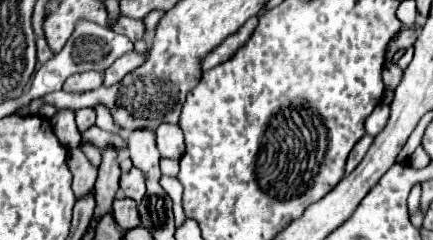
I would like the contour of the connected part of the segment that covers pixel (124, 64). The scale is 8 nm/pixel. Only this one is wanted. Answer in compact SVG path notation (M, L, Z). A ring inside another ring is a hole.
M130 52L130 54L124 54L120 56L106 72L104 72L104 86L112 86L116 82L120 82L126 74L130 74L132 70L136 70L140 64L144 62L144 58L136 52Z

